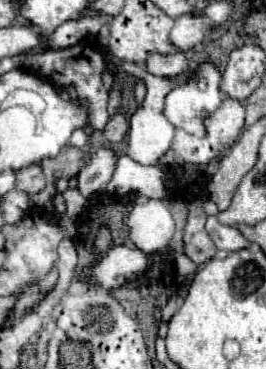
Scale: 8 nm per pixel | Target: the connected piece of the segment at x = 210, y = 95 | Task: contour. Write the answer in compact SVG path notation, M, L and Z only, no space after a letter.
M202 62L184 84L170 90L170 94L166 96L166 100L164 100L164 116L166 116L166 120L174 128L180 128L180 130L184 130L188 134L194 134L194 136L206 134L204 120L210 114L214 114L214 110L218 110L218 106L224 100L224 96L220 92L220 82L222 82L220 70L212 62Z

